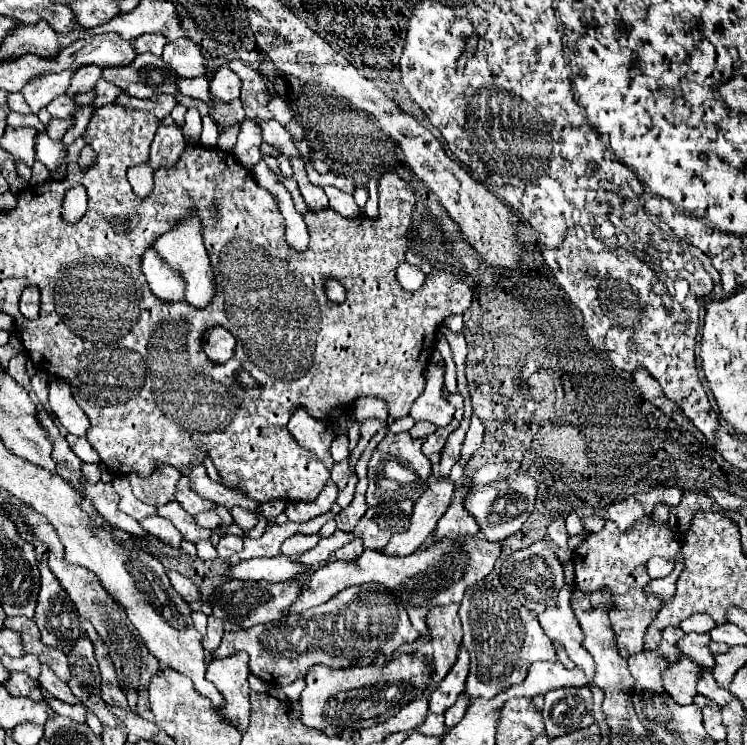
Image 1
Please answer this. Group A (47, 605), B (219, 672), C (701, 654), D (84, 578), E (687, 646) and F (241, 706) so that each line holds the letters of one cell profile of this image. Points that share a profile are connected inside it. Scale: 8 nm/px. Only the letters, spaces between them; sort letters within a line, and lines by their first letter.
A
B F
C E
D

